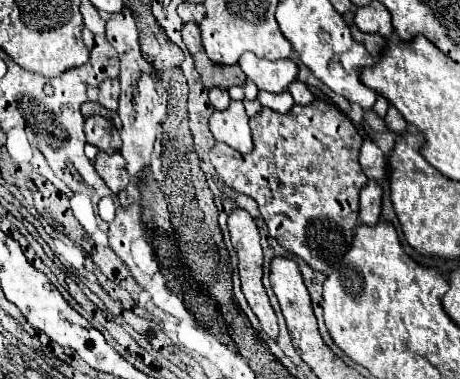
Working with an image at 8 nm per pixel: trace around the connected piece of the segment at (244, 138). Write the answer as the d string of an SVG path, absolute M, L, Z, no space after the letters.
M230 101L226 111L214 111L210 117L210 131L216 141L222 141L238 153L252 151L252 133L242 101Z

